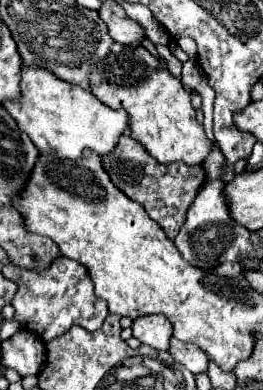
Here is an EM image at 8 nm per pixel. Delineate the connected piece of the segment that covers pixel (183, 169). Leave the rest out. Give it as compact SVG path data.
M129 134L121 136L115 150L111 154L101 156L103 168L107 170L111 182L131 200L139 202L147 214L163 228L167 238L175 238L179 228L185 222L185 214L193 204L197 192L205 184L203 166L187 166L187 164L159 164L153 156L145 152L145 148L131 140Z

